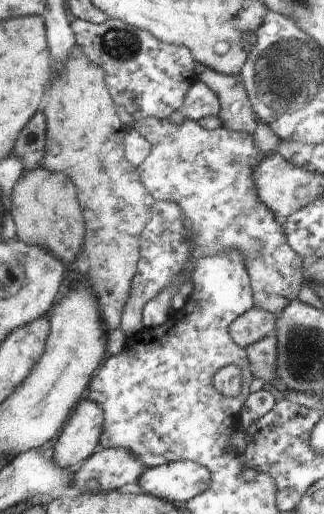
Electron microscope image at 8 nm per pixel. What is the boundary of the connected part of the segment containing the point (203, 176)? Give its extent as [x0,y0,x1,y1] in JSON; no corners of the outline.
[133,80,305,315]

